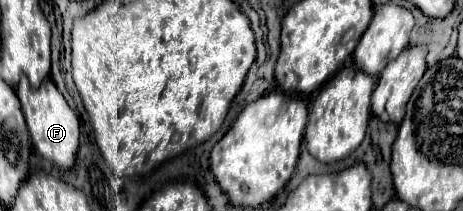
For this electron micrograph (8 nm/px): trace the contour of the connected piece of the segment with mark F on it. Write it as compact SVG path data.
M21 76L17 86L17 96L21 100L21 110L25 114L27 130L37 154L49 160L57 170L71 170L75 166L75 154L79 146L79 122L75 112L69 108L63 94L55 88L55 84L47 78L41 82L39 88L31 88L29 80Z

